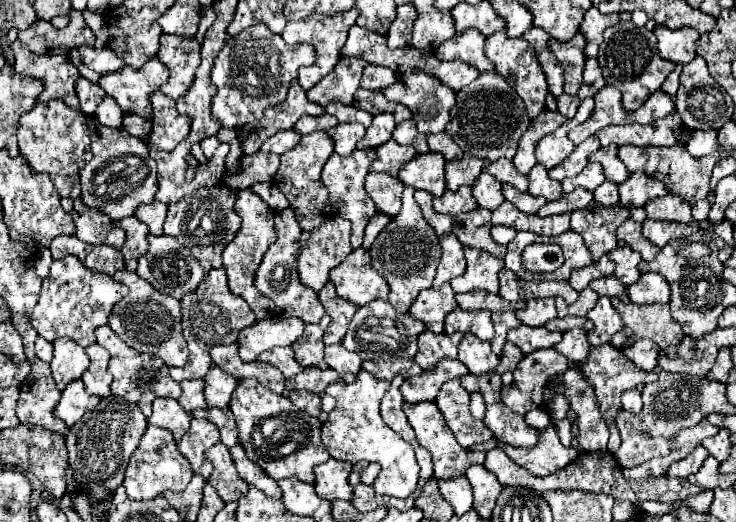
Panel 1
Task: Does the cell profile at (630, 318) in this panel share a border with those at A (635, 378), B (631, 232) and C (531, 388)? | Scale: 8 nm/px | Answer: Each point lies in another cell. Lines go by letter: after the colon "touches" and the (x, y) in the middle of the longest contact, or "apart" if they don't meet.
A: touches (614, 347)
B: apart
C: apart

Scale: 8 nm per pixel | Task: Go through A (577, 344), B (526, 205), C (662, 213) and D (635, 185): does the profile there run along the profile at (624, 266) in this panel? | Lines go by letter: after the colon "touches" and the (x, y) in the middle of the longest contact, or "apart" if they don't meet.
A: apart
B: apart
C: apart
D: apart

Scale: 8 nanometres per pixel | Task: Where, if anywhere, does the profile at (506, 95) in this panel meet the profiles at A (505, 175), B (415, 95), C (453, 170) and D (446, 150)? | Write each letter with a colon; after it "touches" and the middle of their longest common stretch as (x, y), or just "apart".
A: touches (501, 157)
B: touches (450, 111)
C: touches (477, 155)
D: touches (454, 141)

